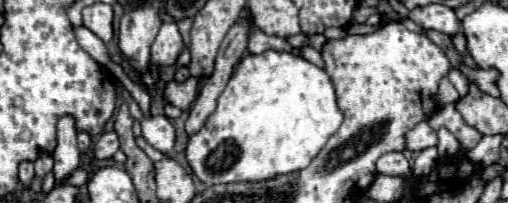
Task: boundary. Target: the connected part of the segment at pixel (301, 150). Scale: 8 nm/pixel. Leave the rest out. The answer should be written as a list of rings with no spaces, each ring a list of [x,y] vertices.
[[[266,51],[262,55],[244,55],[236,65],[230,81],[218,97],[216,111],[206,125],[188,137],[186,159],[194,175],[206,185],[218,183],[260,183],[270,177],[294,173],[306,169],[326,141],[338,131],[342,113],[336,105],[334,85],[328,73],[304,57],[296,57],[280,51]]]

